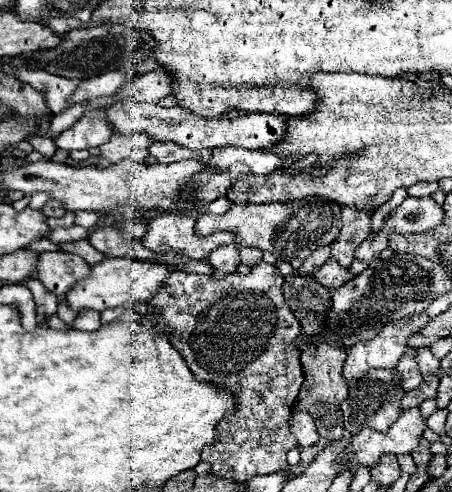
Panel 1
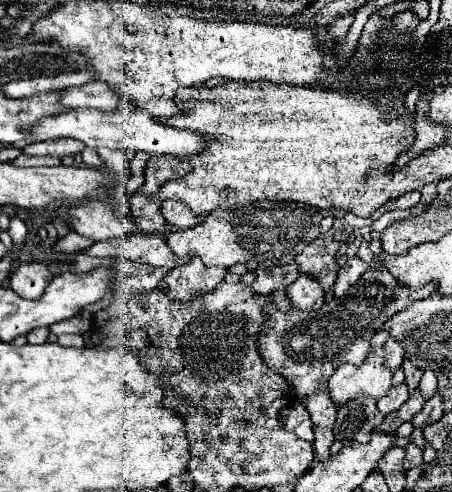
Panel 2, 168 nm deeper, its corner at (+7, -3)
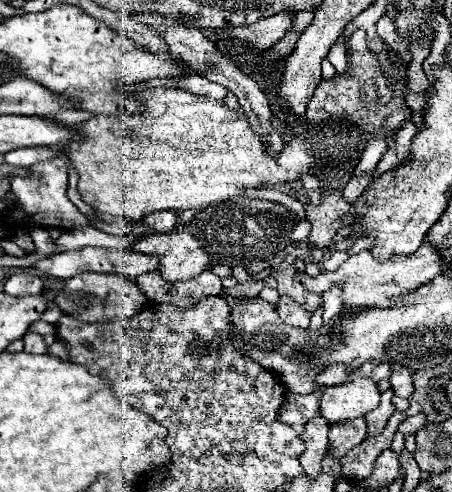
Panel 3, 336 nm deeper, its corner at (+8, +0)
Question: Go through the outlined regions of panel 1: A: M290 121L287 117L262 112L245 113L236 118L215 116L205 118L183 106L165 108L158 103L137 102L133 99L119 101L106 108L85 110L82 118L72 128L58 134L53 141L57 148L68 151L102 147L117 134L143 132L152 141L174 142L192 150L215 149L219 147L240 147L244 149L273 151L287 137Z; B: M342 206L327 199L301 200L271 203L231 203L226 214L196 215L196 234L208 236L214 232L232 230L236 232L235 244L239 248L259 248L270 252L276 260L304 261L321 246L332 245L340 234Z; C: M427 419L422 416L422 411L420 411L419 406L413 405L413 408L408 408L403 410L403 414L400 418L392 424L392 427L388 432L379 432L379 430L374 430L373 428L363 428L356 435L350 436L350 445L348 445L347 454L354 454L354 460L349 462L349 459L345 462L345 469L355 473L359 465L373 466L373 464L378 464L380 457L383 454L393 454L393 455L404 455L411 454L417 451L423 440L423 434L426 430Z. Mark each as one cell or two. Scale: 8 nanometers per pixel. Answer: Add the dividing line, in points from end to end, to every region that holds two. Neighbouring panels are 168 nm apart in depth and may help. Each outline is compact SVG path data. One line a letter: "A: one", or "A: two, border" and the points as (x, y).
A: two, border (107, 107), (106, 117), (113, 125), (115, 134)
B: one
C: one

